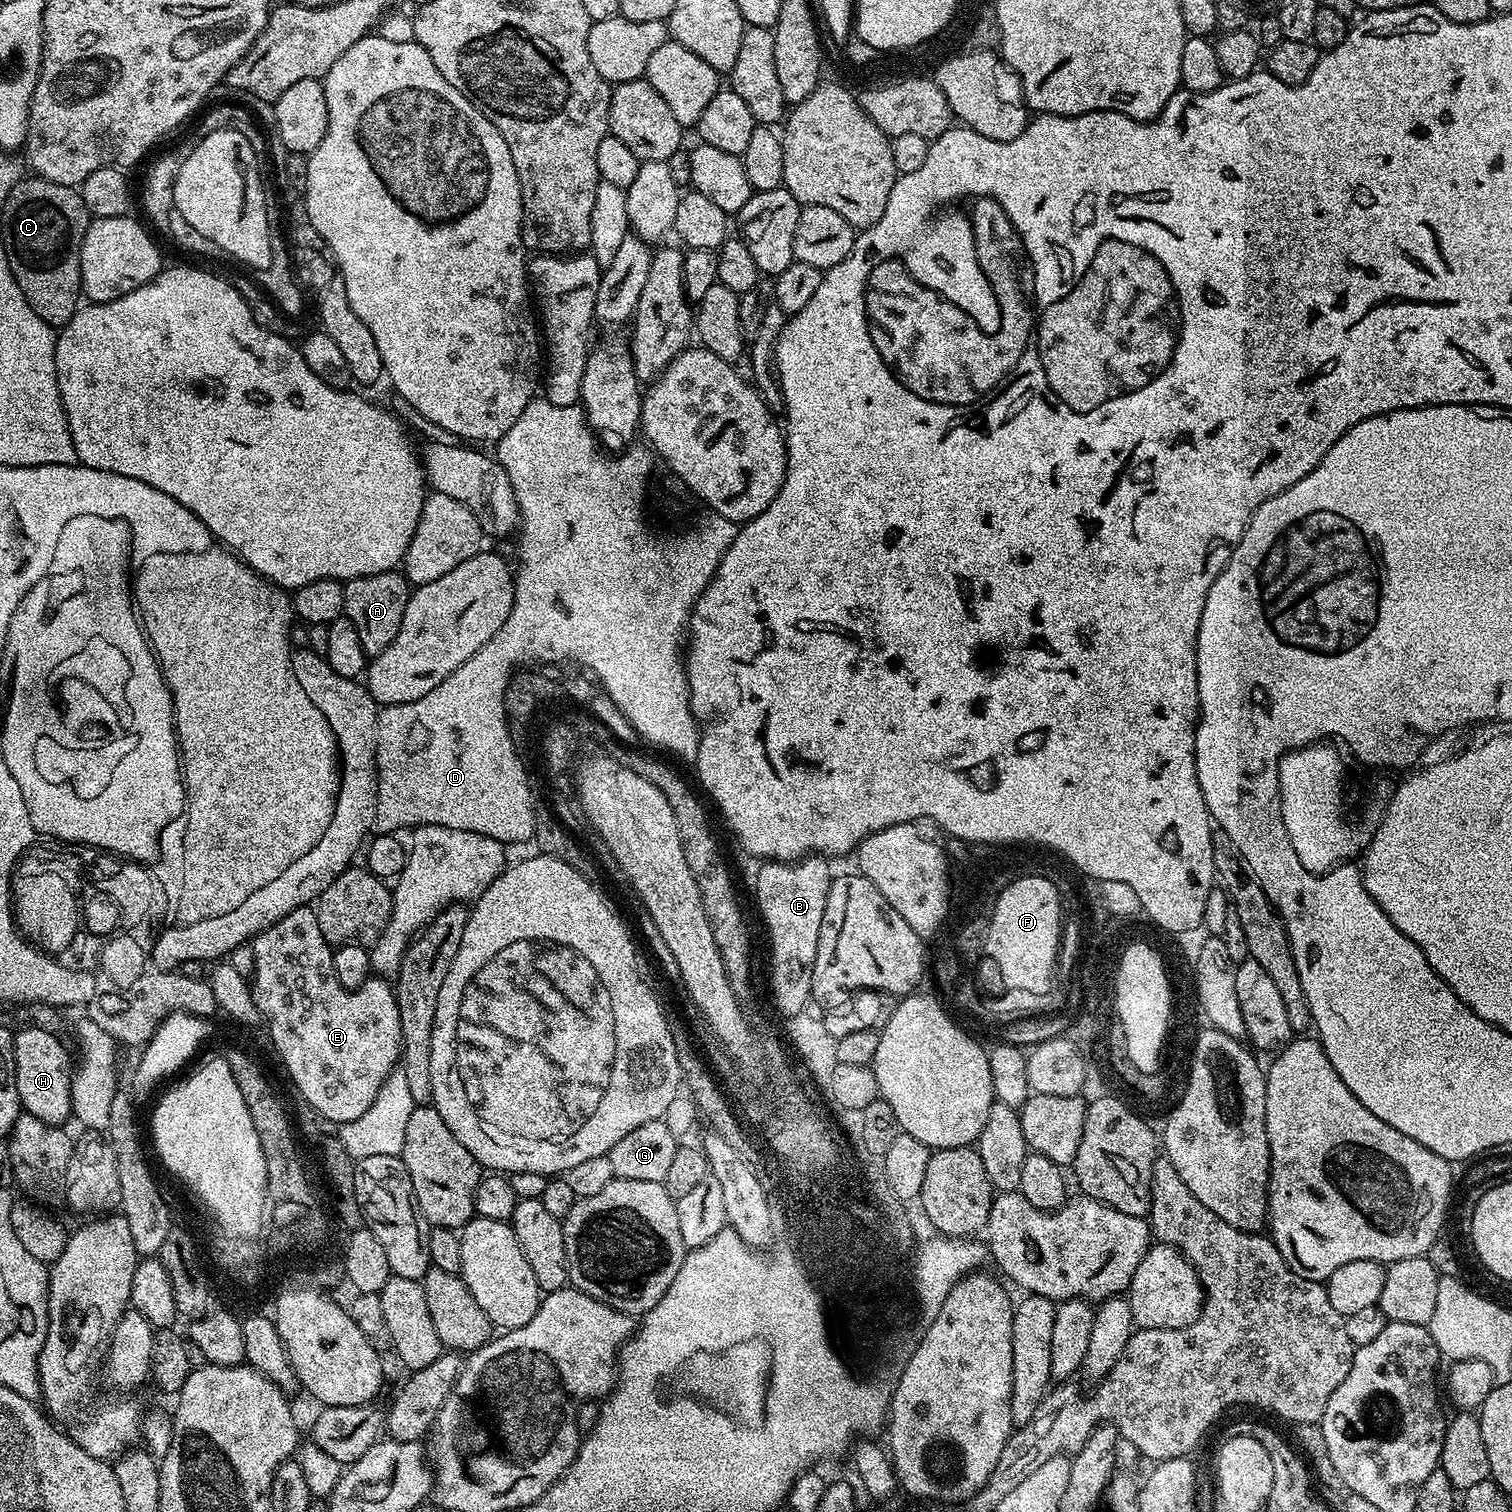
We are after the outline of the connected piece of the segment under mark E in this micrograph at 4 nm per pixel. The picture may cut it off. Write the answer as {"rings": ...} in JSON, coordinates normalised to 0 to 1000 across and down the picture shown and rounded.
{"rings":[[[206,599],[192,602],[192,604],[189,604],[189,607],[181,610],[181,612],[173,615],[170,619],[167,620],[165,623],[168,626],[168,642],[165,646],[167,661],[172,669],[173,675],[176,679],[177,677],[177,683],[180,685],[180,690],[183,692],[183,696],[185,698],[185,701],[188,703],[188,706],[190,708],[194,718],[198,722],[199,726],[202,728],[200,729],[212,737],[213,739],[220,741],[223,745],[231,743],[237,739],[239,739],[239,737],[242,737],[242,734],[245,734],[245,729],[247,729],[247,726],[250,725],[253,716],[255,716],[257,711],[263,708],[263,706],[265,694],[265,671],[263,671],[263,663],[260,651],[254,647],[244,647],[239,649],[234,654],[229,653],[221,642],[220,625],[216,620],[213,620],[213,614],[210,612],[209,601]]]}

